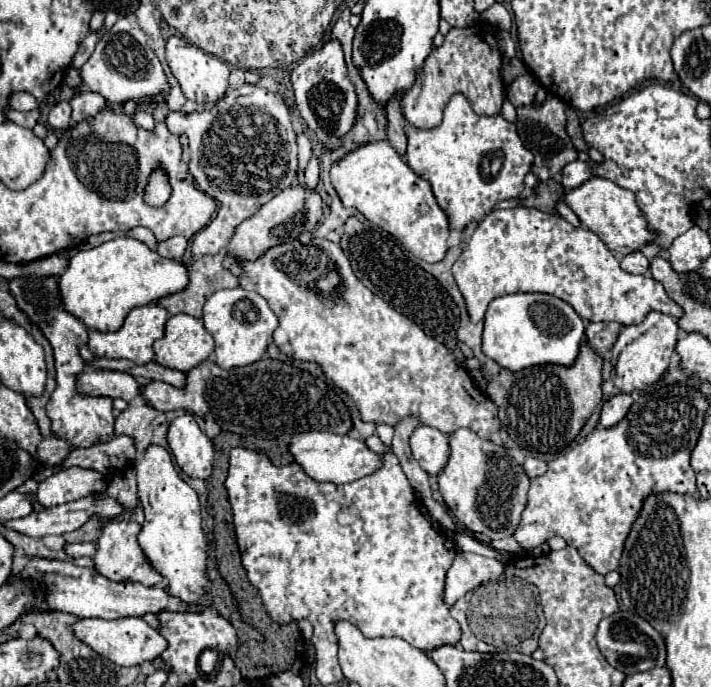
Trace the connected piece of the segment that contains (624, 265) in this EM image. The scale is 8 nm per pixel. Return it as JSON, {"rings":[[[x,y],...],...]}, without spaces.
{"rings":[[[641,251],[629,253],[621,257],[621,269],[625,269],[627,273],[635,273],[635,275],[649,275],[649,259]]]}

